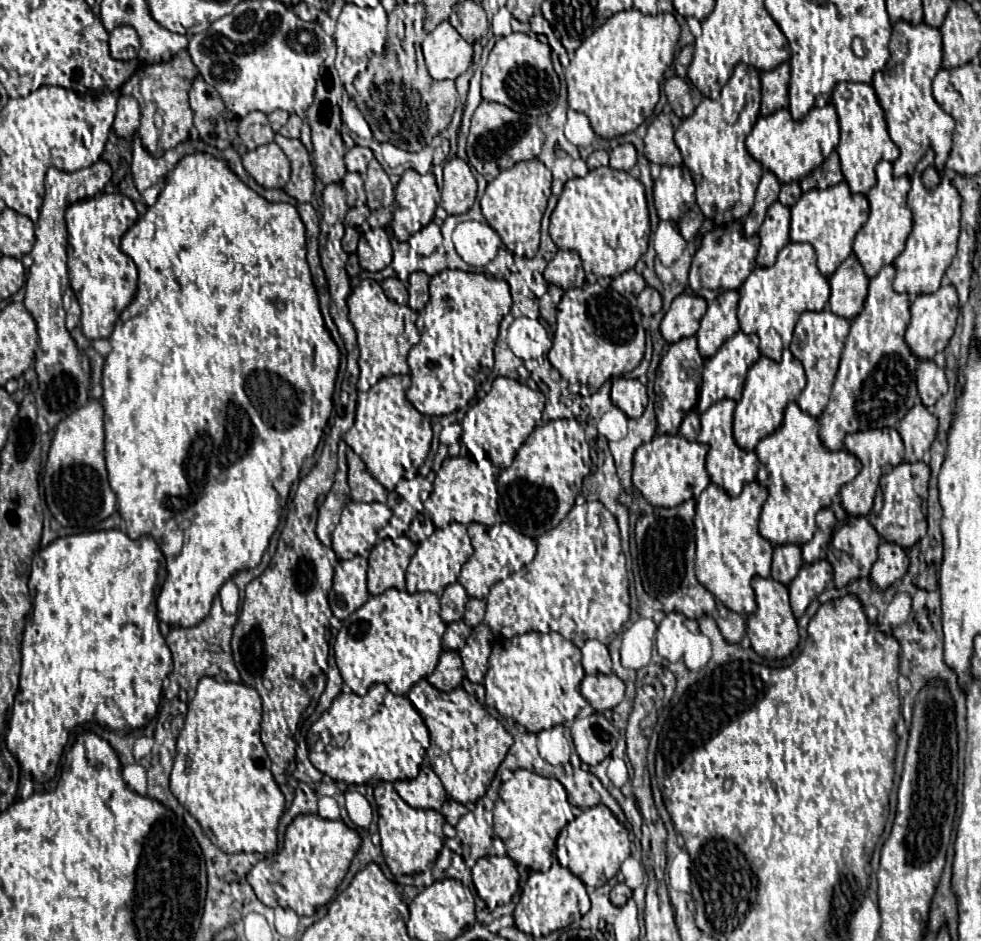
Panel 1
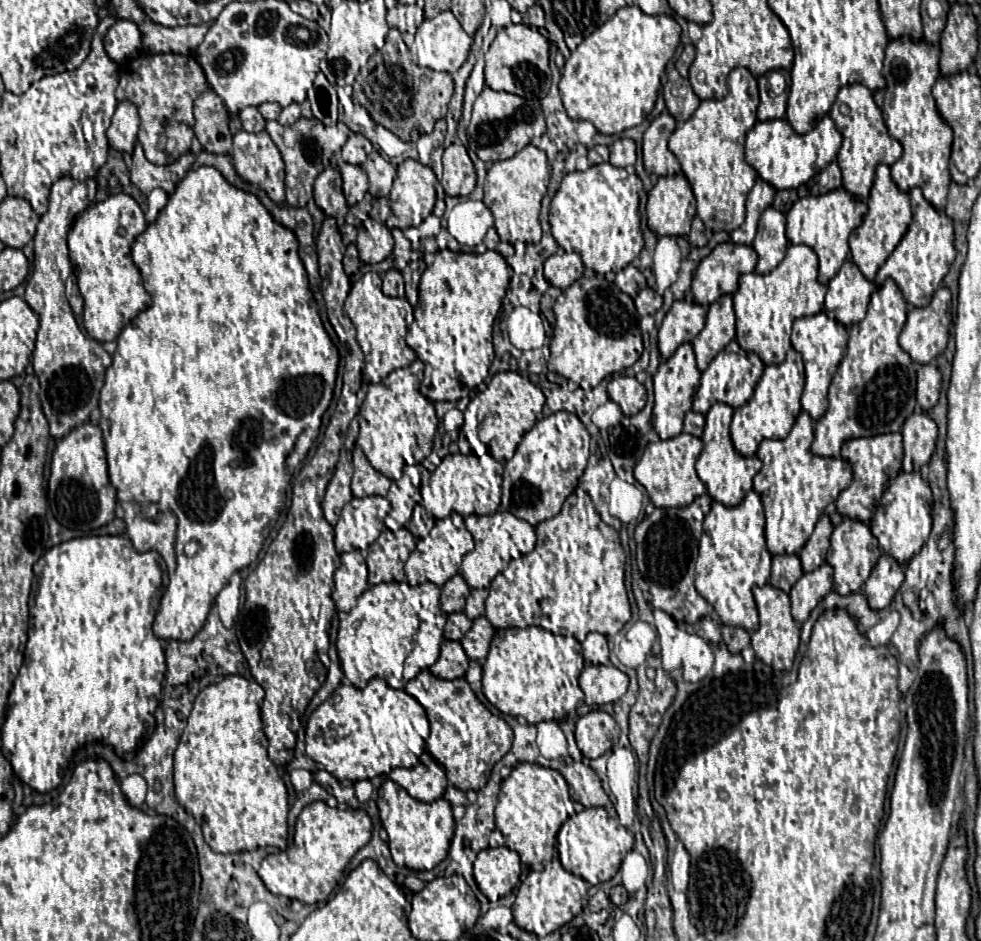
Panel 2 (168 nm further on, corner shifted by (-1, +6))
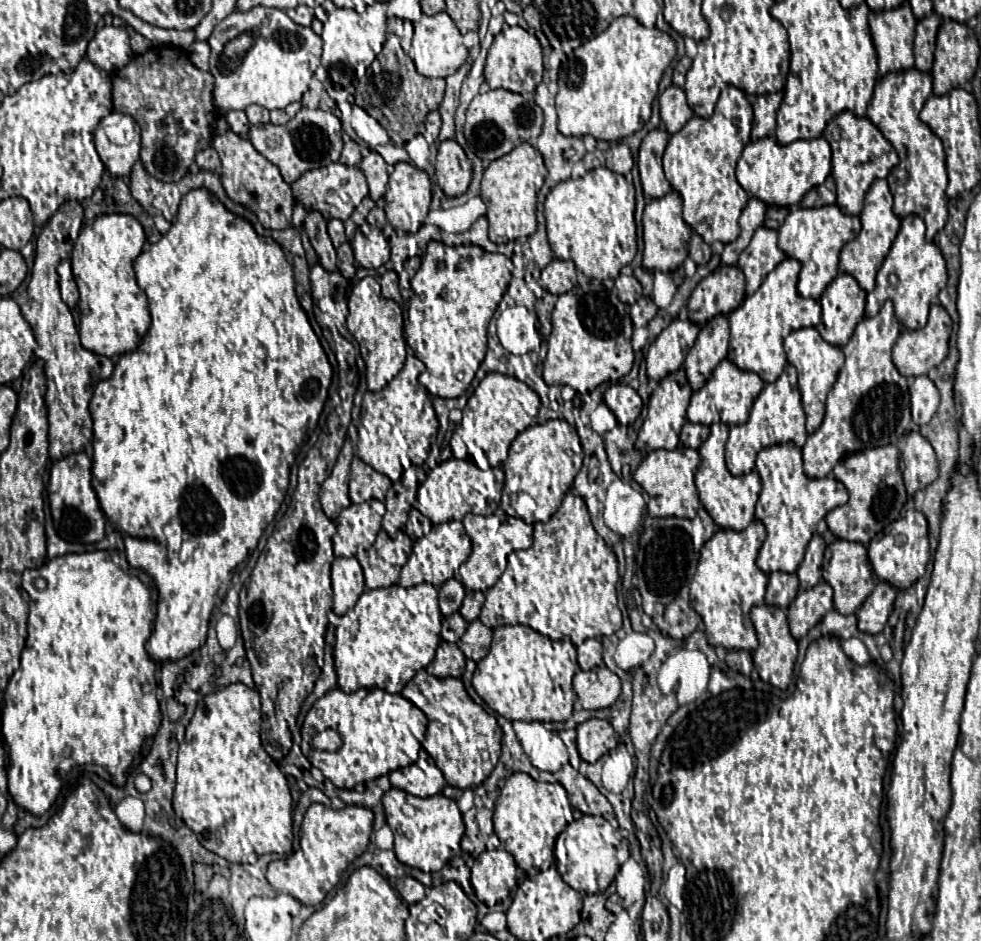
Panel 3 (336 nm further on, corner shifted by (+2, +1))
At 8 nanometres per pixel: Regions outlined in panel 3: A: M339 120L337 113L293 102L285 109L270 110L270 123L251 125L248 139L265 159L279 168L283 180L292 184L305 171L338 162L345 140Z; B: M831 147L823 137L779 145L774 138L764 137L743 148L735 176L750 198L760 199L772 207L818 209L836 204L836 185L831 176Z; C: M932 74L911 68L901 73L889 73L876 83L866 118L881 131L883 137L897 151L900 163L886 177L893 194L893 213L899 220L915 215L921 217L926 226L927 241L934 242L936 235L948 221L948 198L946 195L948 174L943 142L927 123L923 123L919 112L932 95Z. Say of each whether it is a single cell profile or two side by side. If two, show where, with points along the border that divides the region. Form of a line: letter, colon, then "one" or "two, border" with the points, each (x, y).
A: two, border (303, 103), (284, 124), (270, 123)
B: two, border (830, 174), (824, 181), (811, 188), (804, 195), (800, 200), (800, 205)
C: one

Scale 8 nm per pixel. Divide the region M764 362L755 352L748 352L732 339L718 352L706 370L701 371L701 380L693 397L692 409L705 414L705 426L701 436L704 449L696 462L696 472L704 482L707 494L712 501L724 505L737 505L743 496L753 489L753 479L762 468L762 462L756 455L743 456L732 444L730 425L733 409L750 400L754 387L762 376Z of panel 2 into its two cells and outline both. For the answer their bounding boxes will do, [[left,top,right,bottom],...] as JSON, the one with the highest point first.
[[692,339,764,414],[696,402,762,505]]

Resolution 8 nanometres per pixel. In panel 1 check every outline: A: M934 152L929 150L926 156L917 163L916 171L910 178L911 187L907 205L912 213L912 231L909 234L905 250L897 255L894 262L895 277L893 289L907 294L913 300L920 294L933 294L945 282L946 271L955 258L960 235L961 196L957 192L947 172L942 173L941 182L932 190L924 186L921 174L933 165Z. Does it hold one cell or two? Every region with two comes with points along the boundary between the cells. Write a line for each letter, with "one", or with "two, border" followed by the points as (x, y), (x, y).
A: one

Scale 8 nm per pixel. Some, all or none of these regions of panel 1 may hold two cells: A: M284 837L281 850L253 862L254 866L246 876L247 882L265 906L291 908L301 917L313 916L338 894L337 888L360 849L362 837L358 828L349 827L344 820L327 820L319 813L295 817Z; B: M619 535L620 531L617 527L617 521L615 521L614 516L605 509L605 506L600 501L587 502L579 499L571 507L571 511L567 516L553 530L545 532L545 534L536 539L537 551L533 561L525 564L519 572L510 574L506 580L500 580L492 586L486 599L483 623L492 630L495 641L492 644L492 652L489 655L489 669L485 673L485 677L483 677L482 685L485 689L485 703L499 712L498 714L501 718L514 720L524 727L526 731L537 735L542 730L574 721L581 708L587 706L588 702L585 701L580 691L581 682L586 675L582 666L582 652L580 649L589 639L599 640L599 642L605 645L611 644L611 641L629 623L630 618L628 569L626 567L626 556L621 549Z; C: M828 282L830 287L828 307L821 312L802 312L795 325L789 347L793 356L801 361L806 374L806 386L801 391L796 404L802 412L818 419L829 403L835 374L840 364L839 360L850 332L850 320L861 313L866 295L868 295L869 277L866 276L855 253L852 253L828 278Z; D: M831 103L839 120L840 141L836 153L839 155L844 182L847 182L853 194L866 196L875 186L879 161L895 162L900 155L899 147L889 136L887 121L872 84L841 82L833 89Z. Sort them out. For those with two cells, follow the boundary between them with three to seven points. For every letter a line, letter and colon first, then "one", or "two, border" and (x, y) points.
A: one
B: two, border (495, 638), (512, 637), (532, 630), (543, 633), (557, 632), (580, 648)
C: two, border (827, 308), (838, 315), (849, 320)
D: one

